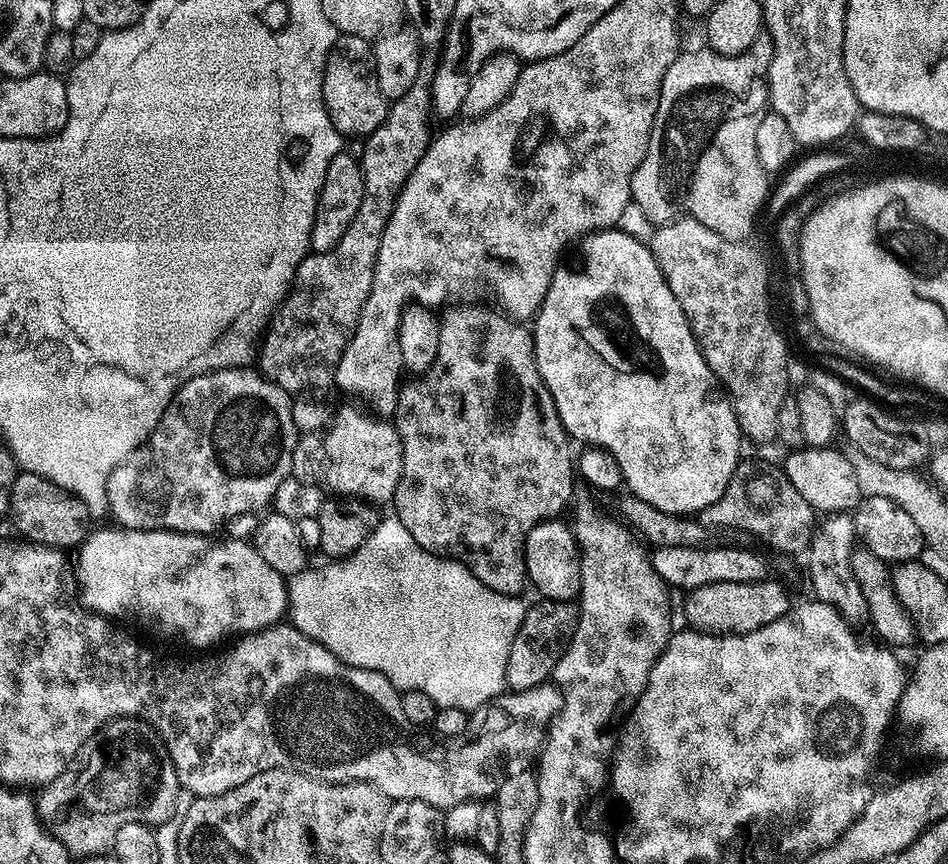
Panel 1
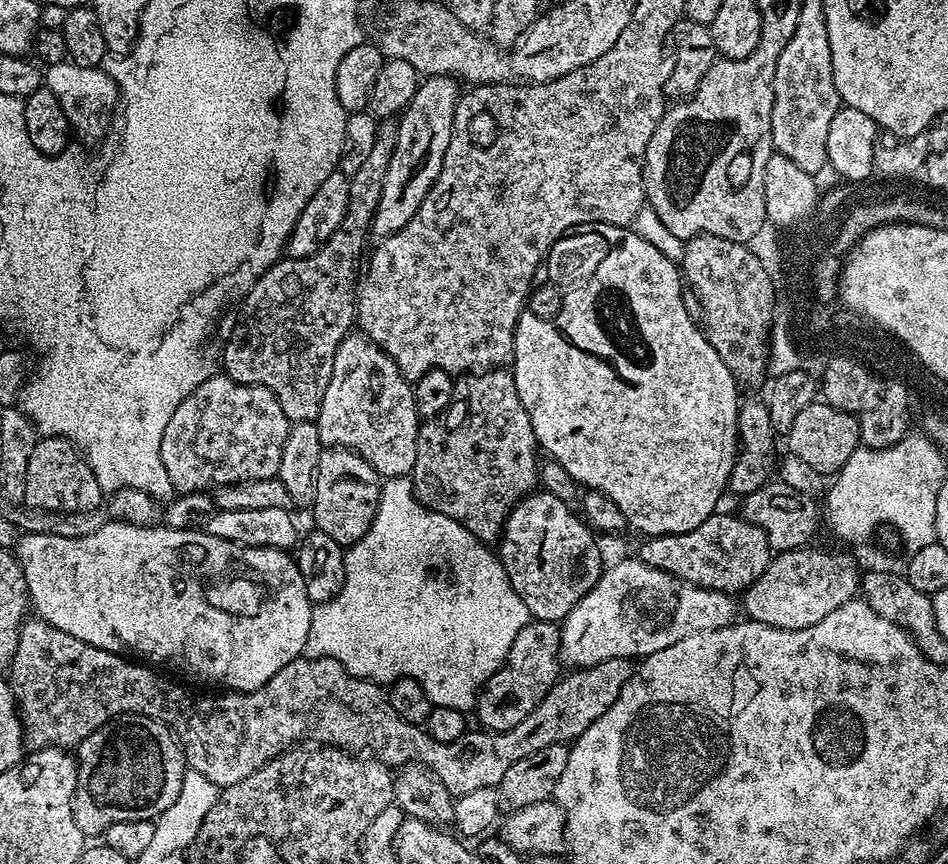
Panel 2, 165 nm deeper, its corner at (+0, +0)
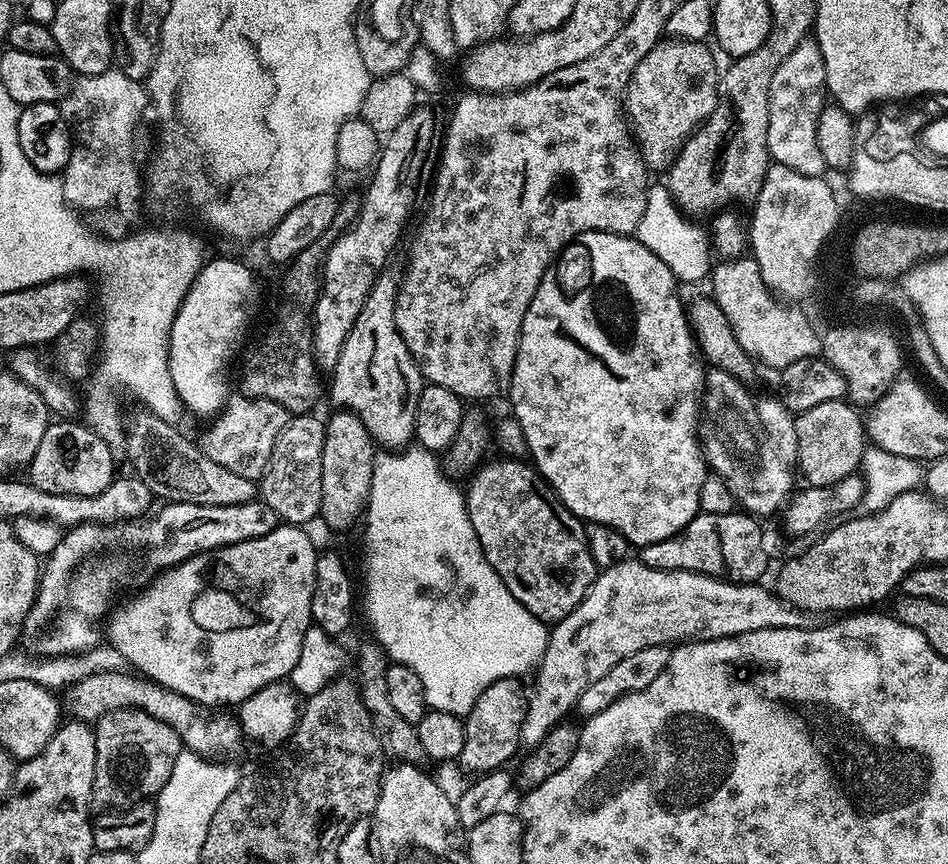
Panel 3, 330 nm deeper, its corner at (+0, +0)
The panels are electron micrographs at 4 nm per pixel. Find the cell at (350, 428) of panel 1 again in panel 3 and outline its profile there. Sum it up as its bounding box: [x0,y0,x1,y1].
[331,270,425,446]

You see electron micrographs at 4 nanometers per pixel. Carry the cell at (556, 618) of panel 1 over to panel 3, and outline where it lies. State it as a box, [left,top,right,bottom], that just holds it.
[458,679,526,774]

